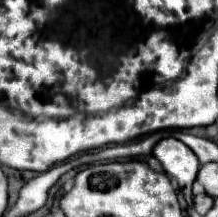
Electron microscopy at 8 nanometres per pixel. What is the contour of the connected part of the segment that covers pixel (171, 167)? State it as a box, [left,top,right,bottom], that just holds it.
[153,137,199,189]

